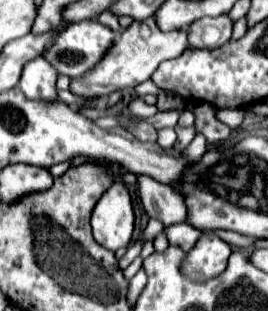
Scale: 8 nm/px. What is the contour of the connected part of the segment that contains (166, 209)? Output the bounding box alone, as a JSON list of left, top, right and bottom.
[136,174,186,226]

